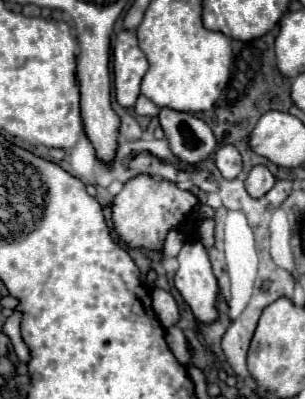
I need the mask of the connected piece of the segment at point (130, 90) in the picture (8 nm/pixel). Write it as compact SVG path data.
M119 31L113 45L113 75L115 97L121 107L133 107L139 95L139 85L147 73L145 53L139 49L135 31Z

